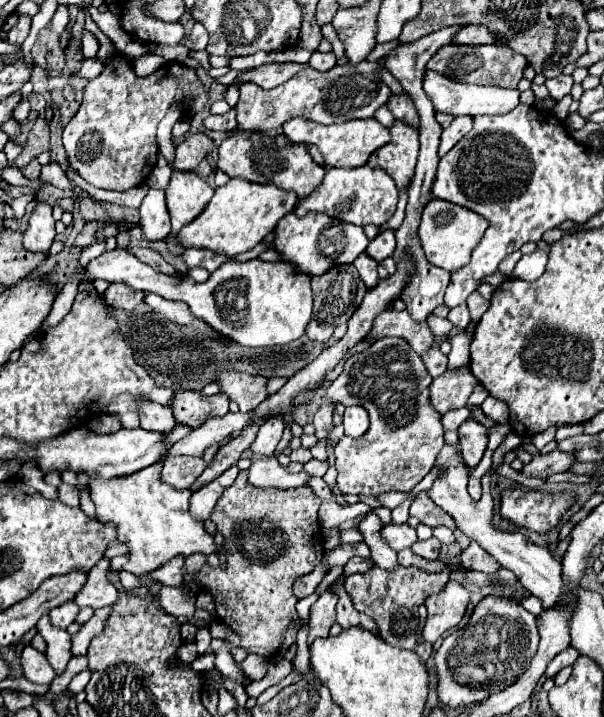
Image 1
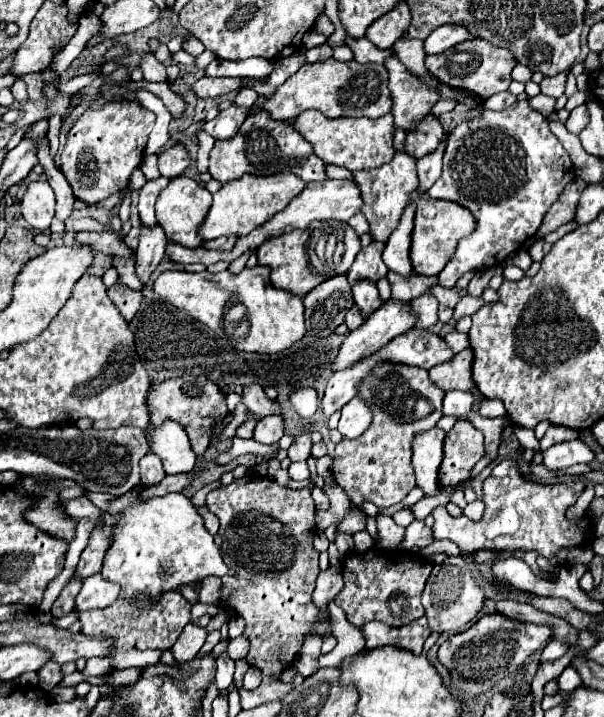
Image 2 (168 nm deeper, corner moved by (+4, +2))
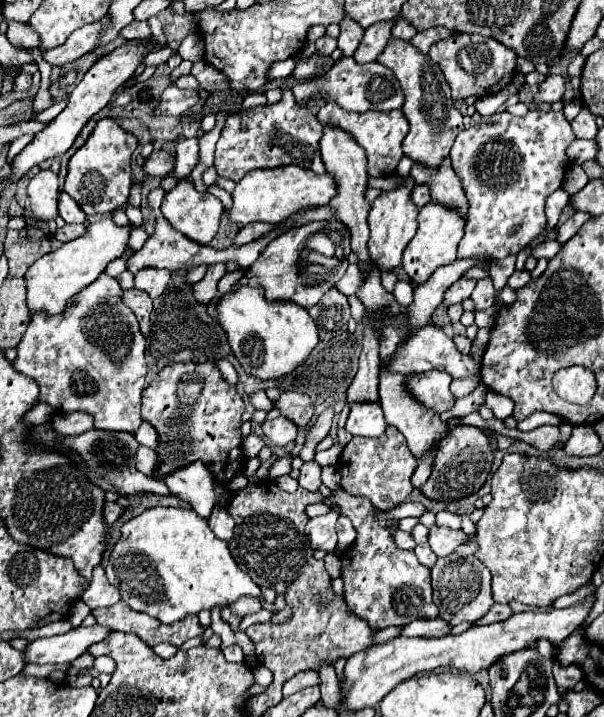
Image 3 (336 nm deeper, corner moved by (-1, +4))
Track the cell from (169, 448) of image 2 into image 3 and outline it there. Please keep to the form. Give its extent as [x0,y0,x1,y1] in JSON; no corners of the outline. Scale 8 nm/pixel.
[163,460,215,518]

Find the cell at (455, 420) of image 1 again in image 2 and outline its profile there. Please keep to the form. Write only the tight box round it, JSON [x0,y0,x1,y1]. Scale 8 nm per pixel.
[444,390,474,416]

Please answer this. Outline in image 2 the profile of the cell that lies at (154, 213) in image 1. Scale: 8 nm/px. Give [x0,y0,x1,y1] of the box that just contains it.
[136,226,168,286]

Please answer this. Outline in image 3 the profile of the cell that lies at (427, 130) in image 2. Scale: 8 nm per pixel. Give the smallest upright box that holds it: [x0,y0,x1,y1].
[411,158,465,218]

